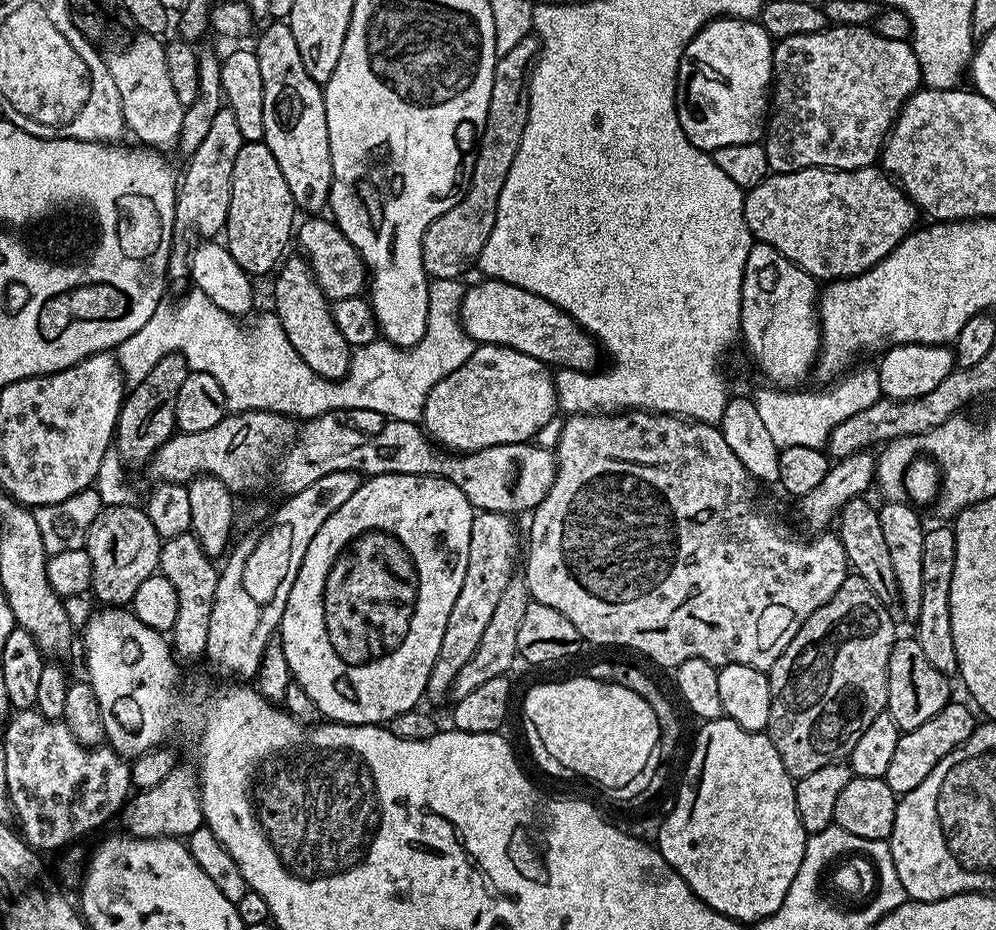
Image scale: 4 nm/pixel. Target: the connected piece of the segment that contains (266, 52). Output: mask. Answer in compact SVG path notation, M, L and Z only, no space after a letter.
M286 22L269 23L269 28L254 44L258 58L258 66L262 69L262 86L264 101L262 102L262 118L264 119L263 143L274 154L274 162L278 162L278 170L282 170L282 178L286 178L286 186L290 186L292 201L297 209L308 211L308 214L320 214L328 208L328 188L332 185L332 163L330 162L330 138L326 130L326 106L324 105L324 89L310 74L306 74L306 66L302 66L302 54L298 54L298 42L294 42L294 34Z

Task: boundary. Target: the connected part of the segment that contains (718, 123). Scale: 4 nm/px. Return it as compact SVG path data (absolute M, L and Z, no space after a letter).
M717 18L711 20L688 43L680 59L676 75L676 113L686 138L701 153L717 152L722 146L742 146L757 143L765 135L770 115L772 78L772 49L774 41L767 30L755 19L738 20Z

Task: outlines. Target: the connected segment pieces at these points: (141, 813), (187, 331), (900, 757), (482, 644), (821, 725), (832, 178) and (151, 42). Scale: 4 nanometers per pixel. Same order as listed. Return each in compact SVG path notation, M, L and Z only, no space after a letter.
M177 766L173 772L166 774L158 786L137 791L119 813L118 820L124 823L123 831L137 840L159 840L161 838L187 838L204 824L204 811L200 808L200 789L198 772L195 767Z
M436 278L429 283L428 321L426 334L422 334L422 342L412 348L400 348L388 340L377 338L353 351L352 366L340 380L323 380L318 374L314 374L314 370L310 370L310 366L302 362L298 350L290 346L286 330L282 330L282 322L274 314L268 314L261 320L254 321L249 328L243 328L240 325L243 323L237 317L226 310L218 310L218 306L214 306L214 302L210 302L210 298L206 298L206 294L201 292L184 296L177 304L160 303L154 314L150 314L150 322L146 322L146 326L142 326L138 334L130 334L126 342L114 349L114 355L120 364L125 385L135 386L142 382L142 378L146 378L146 374L150 374L150 370L154 370L154 362L162 362L166 354L180 353L186 358L191 371L210 374L216 379L218 386L222 386L229 413L266 410L293 418L311 418L327 412L348 414L353 408L356 412L377 412L383 418L420 424L430 390L433 390L440 379L446 378L462 366L477 348L476 341L469 338L460 324L460 303L466 291L465 285L460 283L456 278Z
M950 702L944 708L939 708L929 720L922 722L922 726L900 733L898 746L894 746L894 755L890 757L890 766L886 766L886 774L882 777L892 792L903 794L914 790L914 786L921 784L935 768L941 767L951 752L970 738L976 729L977 717L972 717L973 709L967 703L956 703Z
M513 575L512 581L502 590L502 598L498 598L498 606L486 625L486 631L482 633L482 639L478 642L478 650L470 654L470 662L458 670L458 678L454 678L452 691L450 693L453 701L466 698L478 686L490 682L490 678L508 676L511 673L512 663L518 660L518 629L522 627L522 618L526 615L526 606L530 602L528 595L528 584L523 575Z
M848 575L834 596L802 622L790 646L782 650L767 673L772 701L766 731L789 776L814 774L822 766L843 761L854 750L854 742L862 738L862 730L887 709L890 650L898 639L896 624L888 612L889 605L883 604L860 576Z
M879 167L838 170L803 168L797 172L769 174L744 194L744 217L753 241L774 246L817 282L848 280L870 270L890 254L909 232L917 227L918 209L897 181Z
M136 34L128 48L107 57L110 78L114 78L118 98L122 100L125 129L133 132L141 145L153 150L164 150L167 144L175 145L179 141L186 107L178 102L178 94L174 94L170 70L166 70L164 45L161 37Z

